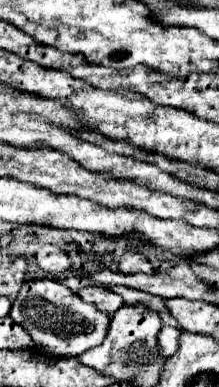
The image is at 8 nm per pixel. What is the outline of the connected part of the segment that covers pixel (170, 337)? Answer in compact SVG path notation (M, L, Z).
M162 326L160 334L158 334L158 342L160 342L160 348L166 356L172 356L176 354L178 350L178 340L180 340L180 330L178 328L172 328L172 326Z

